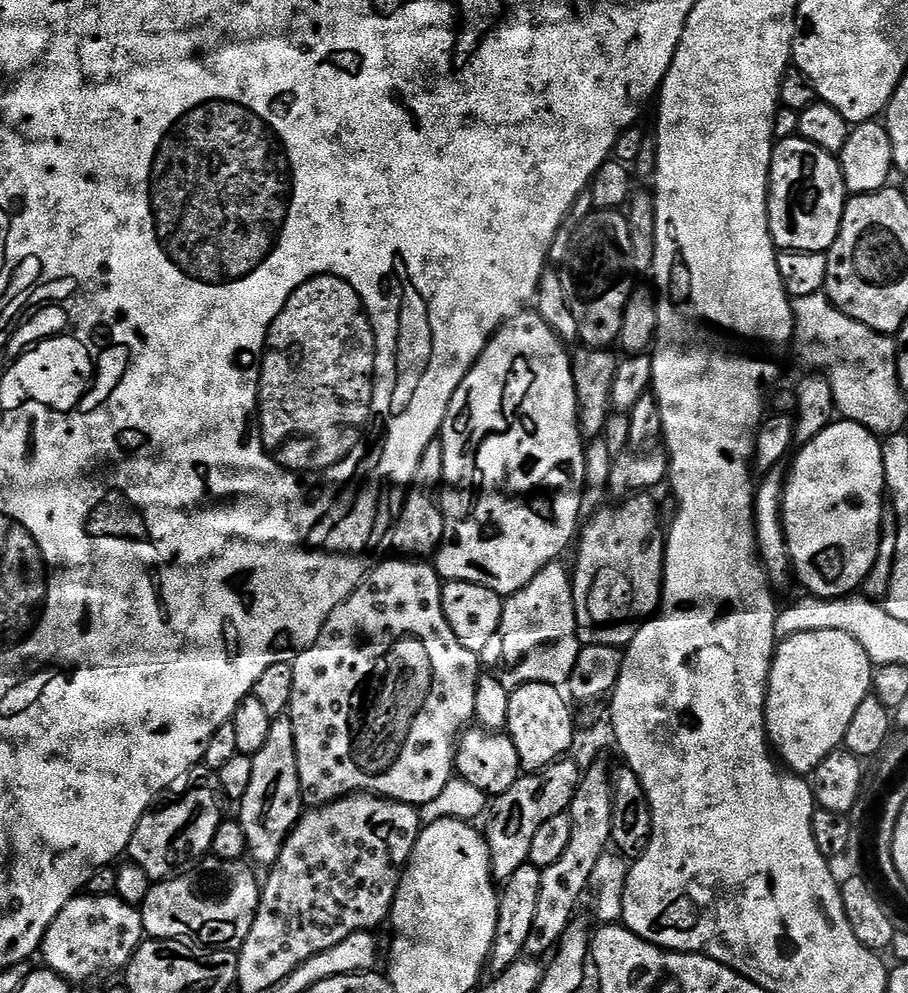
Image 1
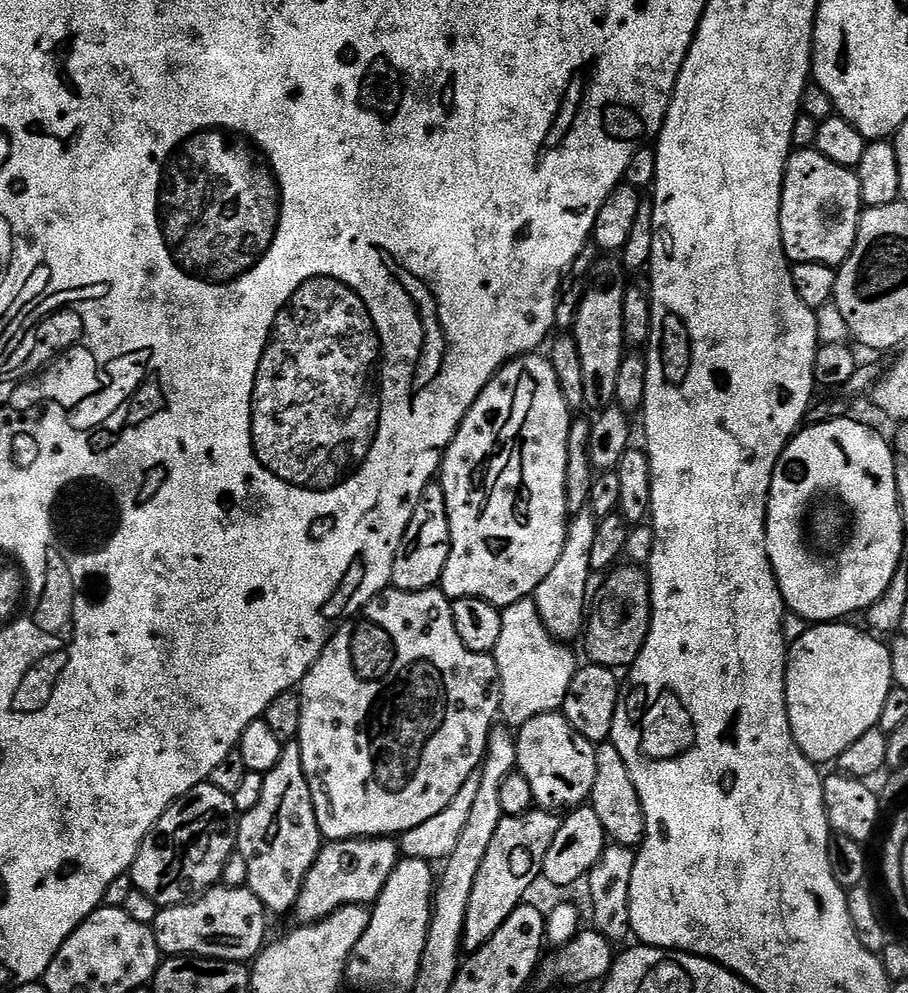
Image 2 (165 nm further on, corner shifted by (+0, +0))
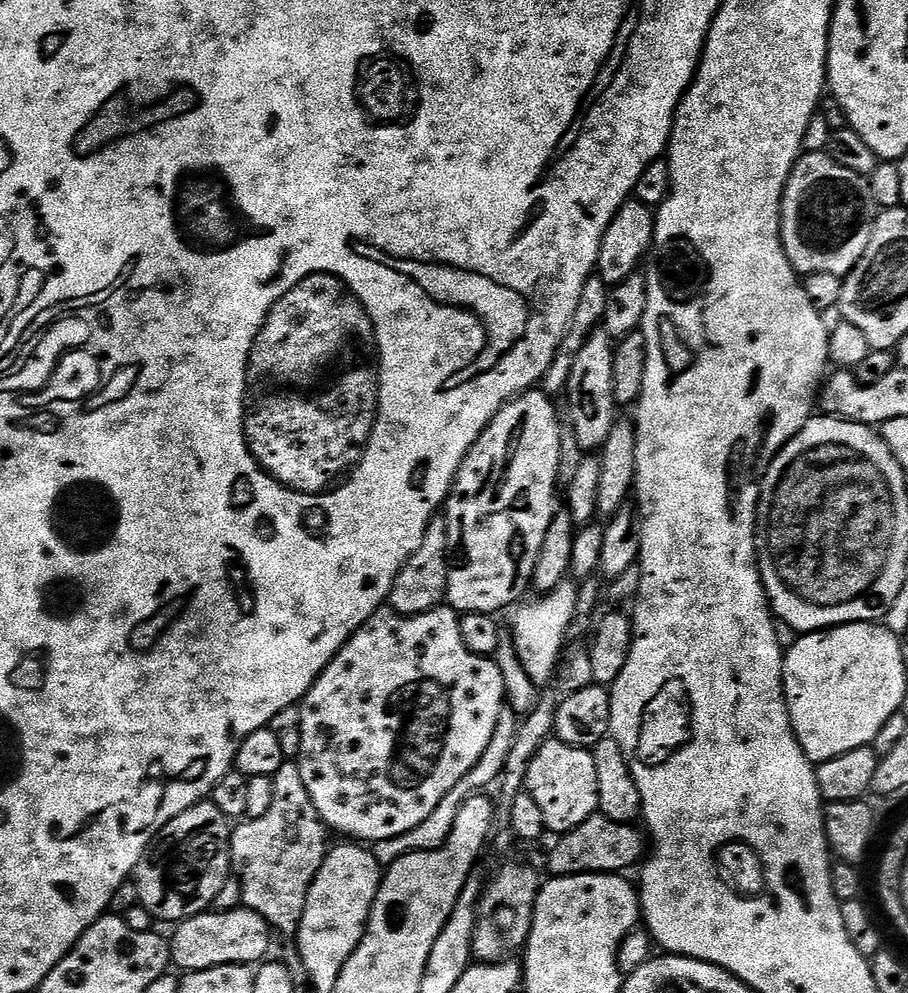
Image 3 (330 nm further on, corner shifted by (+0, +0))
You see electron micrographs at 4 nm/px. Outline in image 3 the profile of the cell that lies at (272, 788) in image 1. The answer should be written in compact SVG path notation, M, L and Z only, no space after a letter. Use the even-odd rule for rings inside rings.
M284 763L272 781L274 806L262 818L235 825L232 867L242 886L243 907L258 913L277 933L294 934L300 928L310 886L328 855L330 832L302 782L299 763Z

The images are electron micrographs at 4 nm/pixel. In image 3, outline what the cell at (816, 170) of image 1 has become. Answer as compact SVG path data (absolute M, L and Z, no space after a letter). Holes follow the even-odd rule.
M805 151L788 175L788 185L784 188L784 198L780 202L780 241L788 255L788 261L801 277L814 274L834 274L841 278L858 266L870 238L878 215L878 205L869 177L859 176L854 170L846 170L827 151Z

